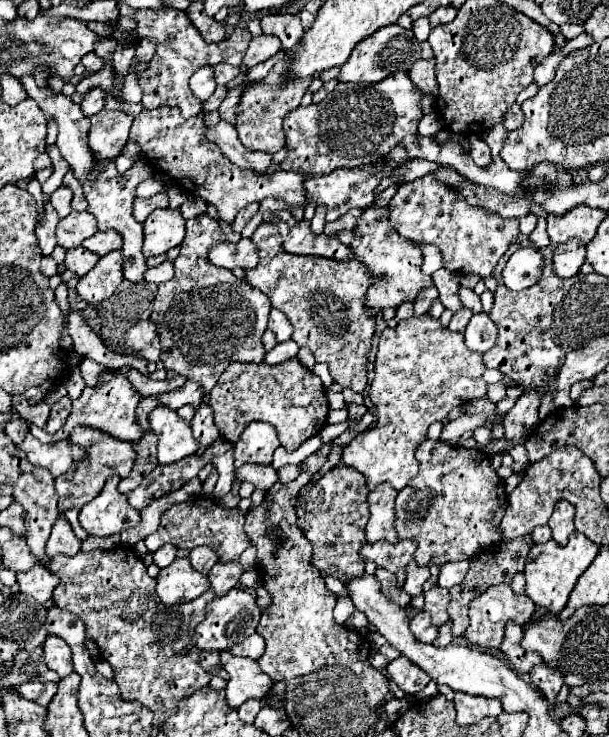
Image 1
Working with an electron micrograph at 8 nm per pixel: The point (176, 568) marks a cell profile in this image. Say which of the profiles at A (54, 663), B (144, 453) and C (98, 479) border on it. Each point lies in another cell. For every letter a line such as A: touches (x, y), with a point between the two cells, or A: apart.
A: apart
B: apart
C: apart

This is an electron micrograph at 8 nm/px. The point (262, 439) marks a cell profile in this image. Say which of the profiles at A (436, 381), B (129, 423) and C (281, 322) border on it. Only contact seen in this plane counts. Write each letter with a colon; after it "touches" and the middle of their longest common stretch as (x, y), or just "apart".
A: apart
B: apart
C: apart

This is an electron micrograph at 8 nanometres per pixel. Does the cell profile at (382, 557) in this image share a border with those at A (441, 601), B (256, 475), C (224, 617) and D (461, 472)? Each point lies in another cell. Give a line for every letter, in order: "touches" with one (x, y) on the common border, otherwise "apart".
A: apart
B: apart
C: apart
D: touches (411, 540)

